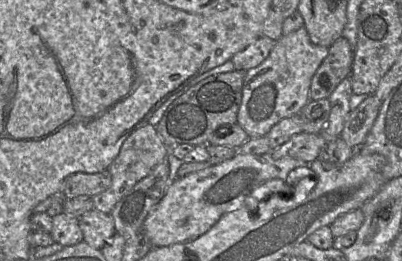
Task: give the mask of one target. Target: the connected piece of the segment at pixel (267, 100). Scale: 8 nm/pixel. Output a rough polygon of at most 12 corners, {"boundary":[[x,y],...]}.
{"boundary":[[302,27],[246,71],[237,123],[249,138],[310,101],[329,47]]}

